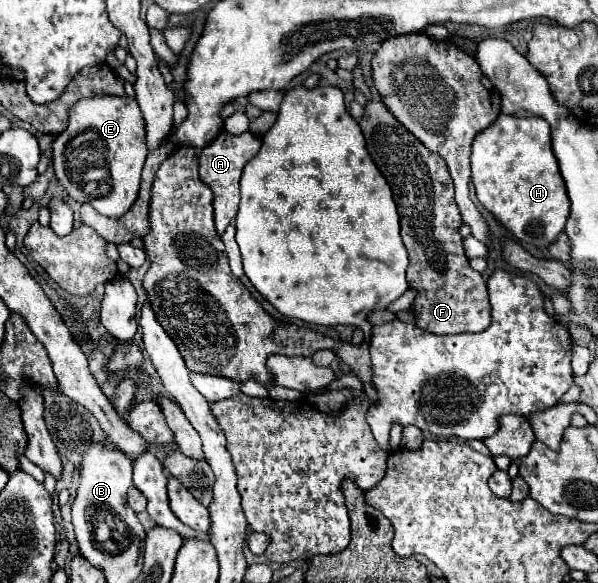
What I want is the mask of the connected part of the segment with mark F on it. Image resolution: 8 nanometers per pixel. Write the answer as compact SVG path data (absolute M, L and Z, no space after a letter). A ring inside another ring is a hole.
M368 101L358 125L364 133L368 153L386 177L398 205L400 235L410 255L406 277L410 289L416 291L410 307L416 325L436 335L484 331L492 323L486 281L470 267L464 253L462 237L458 235L462 219L454 203L454 183L446 161L426 149L382 101Z

